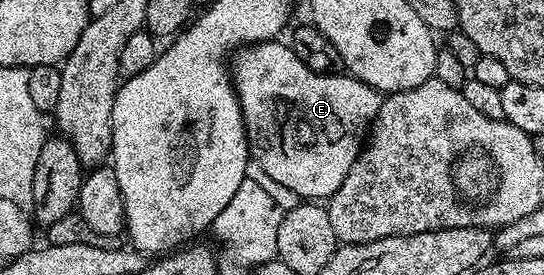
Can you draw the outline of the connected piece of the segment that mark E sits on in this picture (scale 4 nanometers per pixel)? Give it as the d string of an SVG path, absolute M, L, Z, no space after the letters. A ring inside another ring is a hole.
M278 38L243 46L237 49L233 60L234 93L242 107L246 141L250 143L253 163L262 167L263 174L272 183L295 192L298 198L322 202L333 196L336 190L340 190L340 182L348 178L352 162L356 162L356 158L362 153L370 126L382 105L383 93L349 74L308 70L308 66L304 66L304 62L296 58L289 43Z

